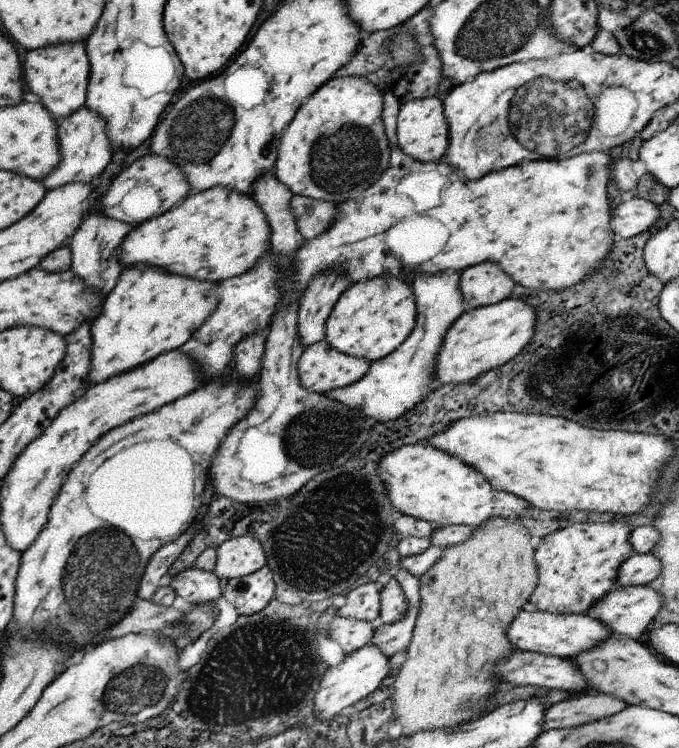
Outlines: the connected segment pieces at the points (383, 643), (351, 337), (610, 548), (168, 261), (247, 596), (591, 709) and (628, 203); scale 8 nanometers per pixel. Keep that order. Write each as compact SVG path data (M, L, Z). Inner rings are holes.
M395 570L393 578L399 582L399 586L405 590L405 598L407 598L407 614L395 622L395 624L383 624L377 622L377 630L375 636L371 638L371 642L367 646L375 646L379 648L389 660L393 656L399 656L401 652L407 650L407 646L411 644L413 638L413 628L415 628L415 620L419 614L419 578L415 578L413 574L409 574L407 570Z
M379 276L365 282L355 282L341 294L331 316L327 318L325 342L343 354L377 362L387 358L387 354L395 352L407 340L415 328L415 322L417 302L413 302L409 286L401 280Z
M615 518L613 522L593 520L587 524L571 524L563 530L555 530L539 538L535 548L535 562L539 564L539 586L535 588L535 594L531 594L531 604L539 608L539 612L551 614L585 614L587 610L591 610L591 606L595 606L615 588L619 568L633 554L629 536L631 528Z
M217 186L191 192L183 204L133 226L119 256L123 268L149 264L199 280L225 280L251 270L271 246L271 224L261 206L247 194Z
M263 566L249 576L227 580L223 598L237 610L239 616L253 616L261 612L275 598L275 580L271 570Z
M591 690L585 696L569 698L567 702L549 706L543 718L543 732L591 724L595 720L609 718L621 712L625 706L627 704L615 696L607 696L607 694L599 694L597 690Z
M625 198L611 214L611 226L619 238L643 234L659 224L661 210L655 202L643 198Z

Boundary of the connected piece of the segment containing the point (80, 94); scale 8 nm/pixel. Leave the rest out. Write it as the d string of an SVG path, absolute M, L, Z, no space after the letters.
M61 42L55 46L45 46L39 50L25 52L23 74L27 74L29 92L41 98L41 104L51 112L51 118L55 118L55 122L69 118L71 114L75 114L75 110L81 110L87 102L91 64L87 58L87 50L83 48L81 42L73 42L73 44Z

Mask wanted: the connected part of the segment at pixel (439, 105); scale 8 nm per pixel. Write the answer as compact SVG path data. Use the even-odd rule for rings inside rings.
M417 98L399 104L397 114L397 144L403 154L415 158L421 162L421 166L429 166L433 162L439 162L449 146L449 126L443 116L443 98Z

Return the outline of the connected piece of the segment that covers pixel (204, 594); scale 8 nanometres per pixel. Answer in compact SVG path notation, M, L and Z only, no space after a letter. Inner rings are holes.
M187 568L171 576L169 588L191 604L215 602L219 598L219 578L213 572Z

